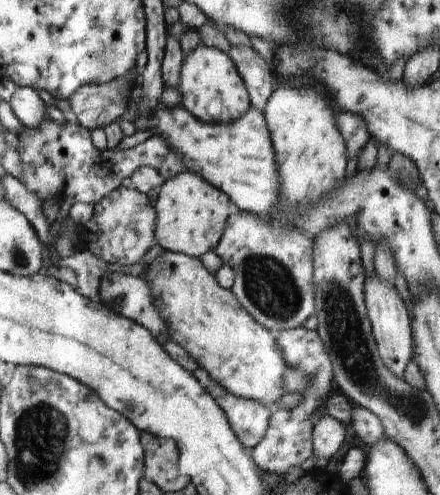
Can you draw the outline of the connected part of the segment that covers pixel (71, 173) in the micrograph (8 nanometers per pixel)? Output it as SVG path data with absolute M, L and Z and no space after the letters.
M49 119L39 124L38 128L23 128L17 136L20 143L17 151L22 165L19 179L31 193L41 199L41 203L45 199L54 200L59 207L63 203L73 205L78 201L99 204L119 187L123 179L131 177L141 166L156 169L164 180L189 170L162 140L160 133L129 149L106 148L103 151L97 151L91 145L87 129L67 121L59 123Z

